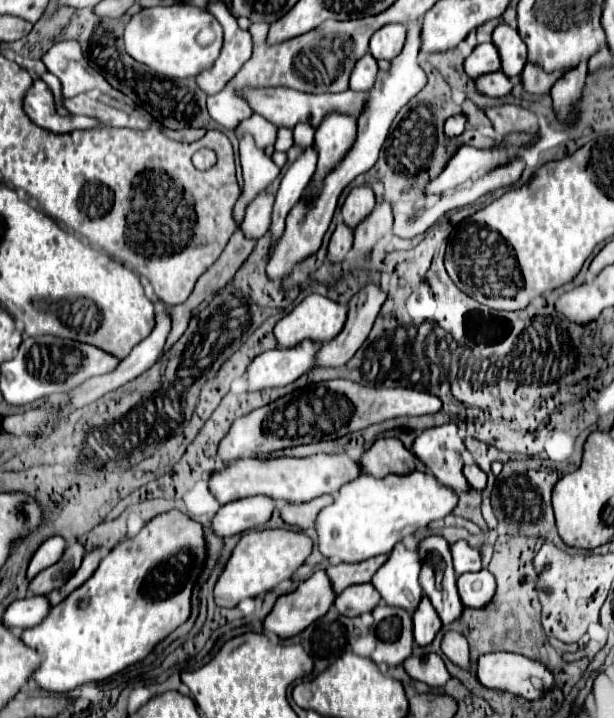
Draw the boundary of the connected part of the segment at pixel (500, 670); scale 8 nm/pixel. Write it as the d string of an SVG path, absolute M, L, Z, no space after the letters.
M488 653L482 655L478 659L478 681L488 687L488 689L498 689L498 691L508 691L516 697L522 697L526 701L538 701L542 699L542 695L552 689L556 685L556 677L550 669L546 669L546 665L542 665L540 661L532 661L524 655L516 655L516 653Z

